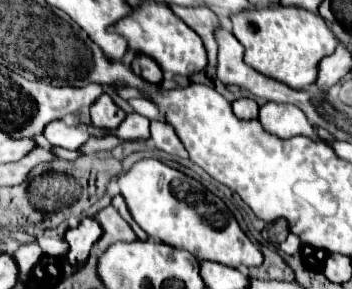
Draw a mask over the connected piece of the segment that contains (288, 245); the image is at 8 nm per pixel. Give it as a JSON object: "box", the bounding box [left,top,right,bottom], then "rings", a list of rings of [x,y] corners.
{"box":[277,232,302,254],"rings":[[[290,232],[286,240],[283,240],[283,242],[277,244],[277,248],[286,254],[295,254],[295,252],[301,251],[302,243],[297,235]]]}

